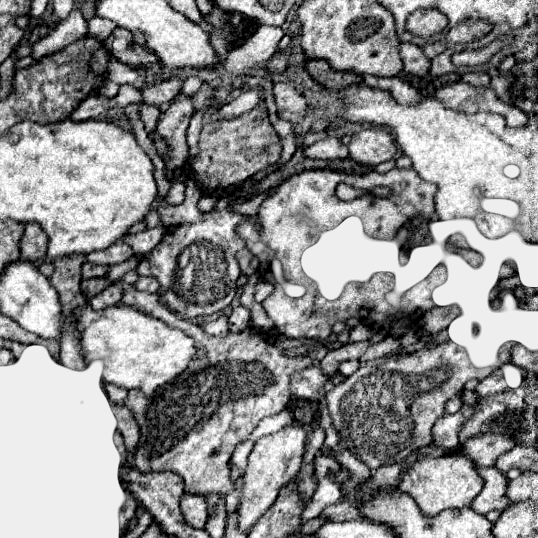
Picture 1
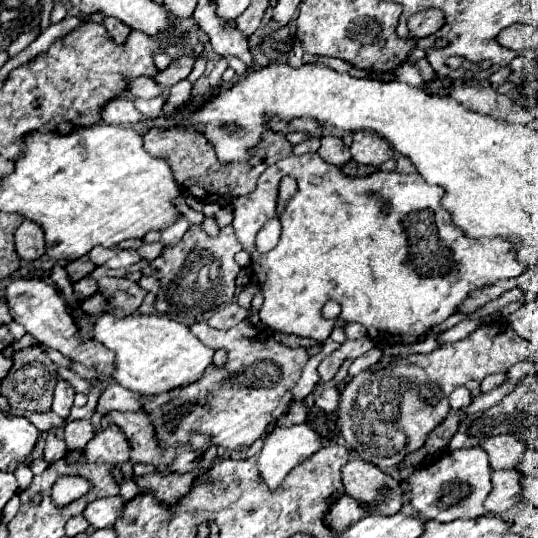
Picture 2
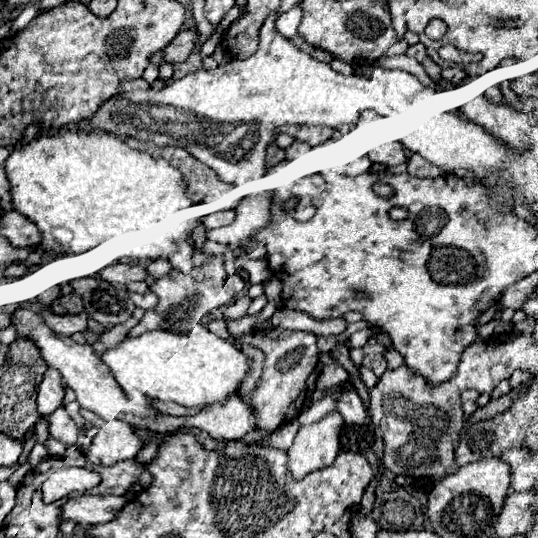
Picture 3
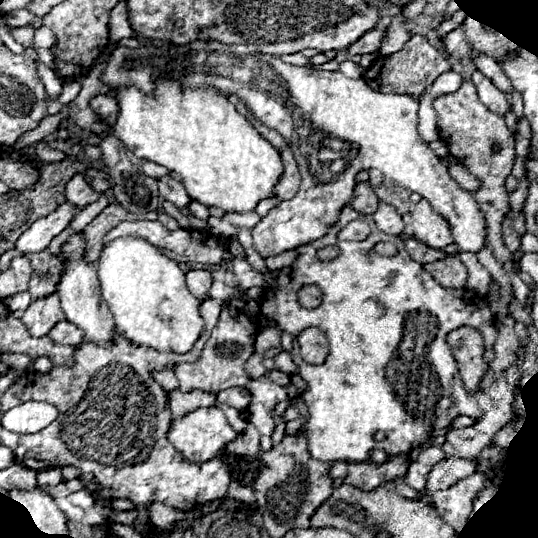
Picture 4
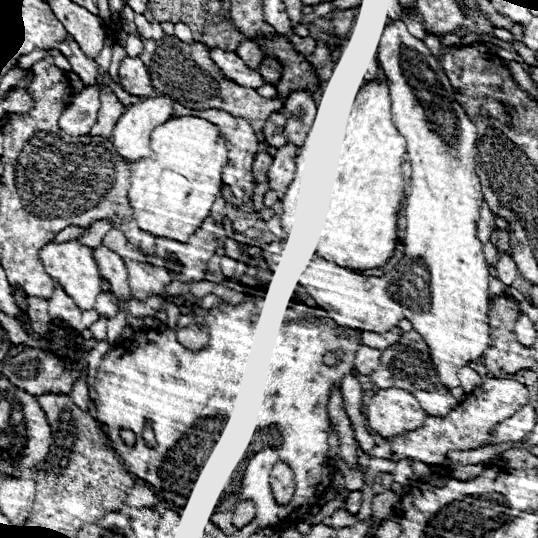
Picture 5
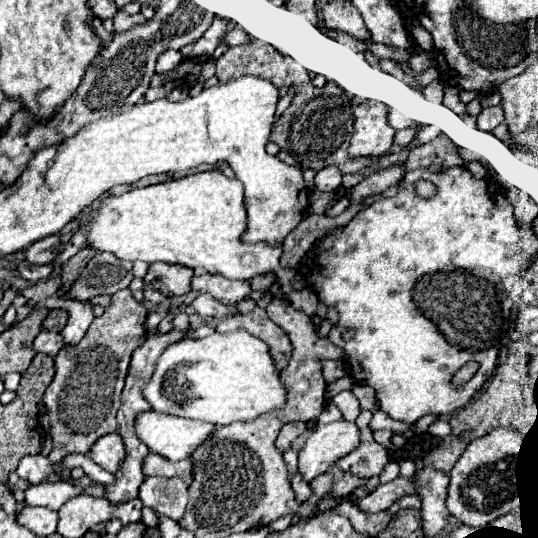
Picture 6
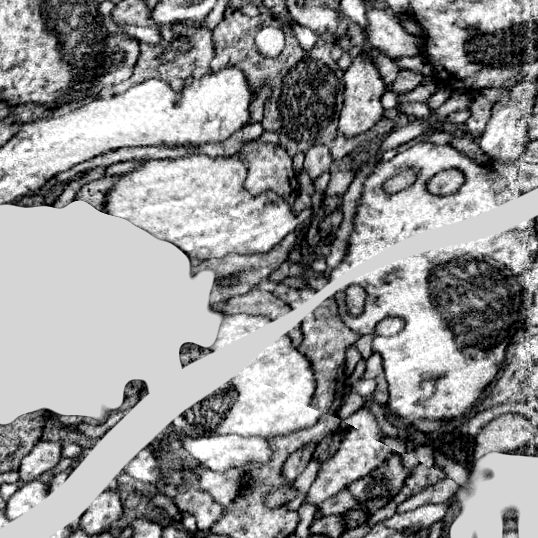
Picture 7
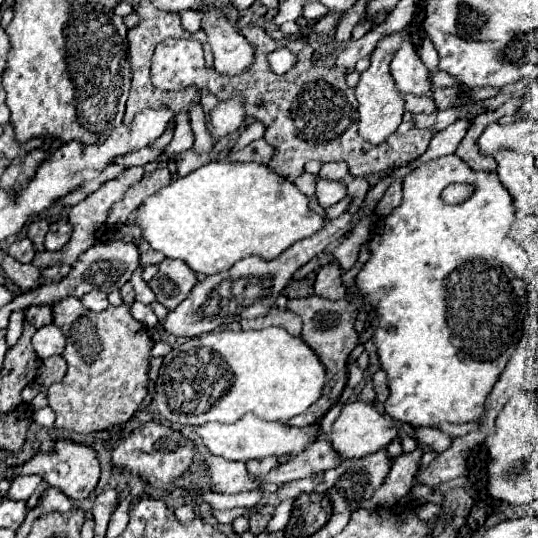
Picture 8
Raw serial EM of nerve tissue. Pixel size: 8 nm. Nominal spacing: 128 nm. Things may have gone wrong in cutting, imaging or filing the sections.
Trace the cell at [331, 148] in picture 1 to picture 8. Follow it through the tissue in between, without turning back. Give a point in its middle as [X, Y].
[338, 171]

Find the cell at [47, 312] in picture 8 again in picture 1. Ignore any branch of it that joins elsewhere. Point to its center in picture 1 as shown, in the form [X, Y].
[90, 287]

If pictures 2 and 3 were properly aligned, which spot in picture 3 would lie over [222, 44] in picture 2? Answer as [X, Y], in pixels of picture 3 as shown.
[209, 42]

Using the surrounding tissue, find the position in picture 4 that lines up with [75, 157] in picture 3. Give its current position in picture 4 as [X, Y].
[187, 81]

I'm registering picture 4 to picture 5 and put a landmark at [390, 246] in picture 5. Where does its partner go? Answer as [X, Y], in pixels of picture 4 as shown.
[280, 156]

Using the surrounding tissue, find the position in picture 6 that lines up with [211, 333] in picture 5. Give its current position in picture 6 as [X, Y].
[336, 312]

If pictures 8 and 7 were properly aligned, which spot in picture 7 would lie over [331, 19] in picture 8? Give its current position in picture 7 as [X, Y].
[314, 0]

